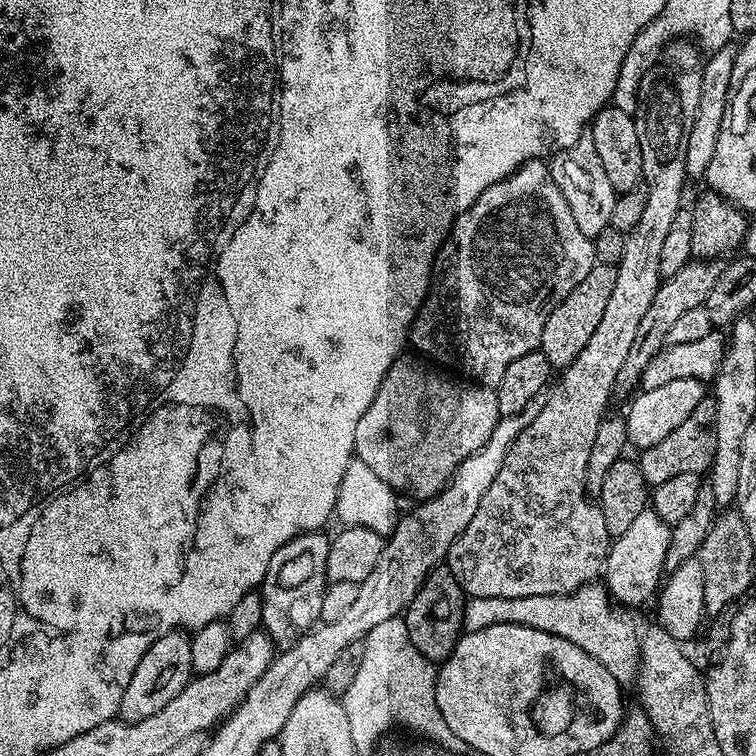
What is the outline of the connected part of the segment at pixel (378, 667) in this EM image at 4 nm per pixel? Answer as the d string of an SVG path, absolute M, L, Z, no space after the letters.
M395 616L374 626L363 642L362 663L340 698L357 753L370 751L380 737L398 724L453 753L466 752L467 744L446 726L446 720L438 710L437 669L414 649L403 617Z

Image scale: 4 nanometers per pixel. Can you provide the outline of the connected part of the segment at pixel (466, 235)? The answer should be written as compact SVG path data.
M543 159L526 162L502 182L482 190L478 202L452 223L432 264L432 280L408 332L408 344L416 347L421 357L429 356L424 358L437 360L432 362L495 389L510 362L539 349L542 326L546 326L550 310L597 264L592 241L593 237L582 234L574 223L562 190L554 186L551 167Z

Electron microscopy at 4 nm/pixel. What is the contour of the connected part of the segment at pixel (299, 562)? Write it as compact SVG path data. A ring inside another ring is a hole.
M323 531L303 532L290 542L282 545L270 558L270 566L266 570L266 578L258 591L262 598L262 631L272 639L277 649L283 650L294 646L311 628L315 628L320 620L322 610L322 594L330 581L326 574L326 554L329 537Z

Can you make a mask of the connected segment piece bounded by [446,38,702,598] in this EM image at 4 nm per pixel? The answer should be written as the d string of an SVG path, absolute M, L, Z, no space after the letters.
M676 38L663 49L662 58L646 70L642 82L636 87L634 119L638 146L642 146L642 187L646 190L646 207L638 226L625 235L622 258L616 265L618 279L614 282L606 311L602 313L602 322L598 322L598 330L594 330L590 342L586 342L586 350L582 350L582 354L578 354L578 358L559 373L560 381L558 376L551 385L548 401L545 399L541 403L534 422L516 436L506 460L502 462L502 470L498 470L498 478L494 478L494 482L490 482L490 490L482 494L478 510L474 518L470 518L470 526L466 526L466 530L462 530L450 546L446 567L454 574L465 597L530 598L534 594L566 594L577 592L582 585L595 581L601 575L604 559L608 557L610 537L602 526L588 528L588 519L594 516L594 508L588 505L586 470L598 426L609 411L608 399L614 396L618 370L622 370L622 362L626 362L626 354L630 354L630 346L634 346L638 325L646 310L650 310L654 294L658 294L662 279L662 241L674 222L674 214L682 206L683 200L680 199L684 196L684 180L689 177L686 146L690 142L690 126L694 126L698 110L701 67L702 54L693 41Z

